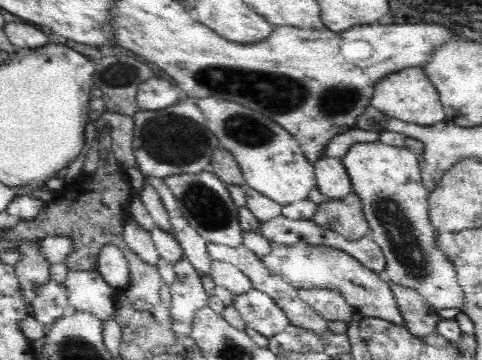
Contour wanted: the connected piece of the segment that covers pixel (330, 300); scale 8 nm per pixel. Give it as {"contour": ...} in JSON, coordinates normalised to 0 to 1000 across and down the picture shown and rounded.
{"contour":[[[620,800],[620,825],[654,861],[674,892],[728,892],[737,864],[699,806],[674,800]]]}

